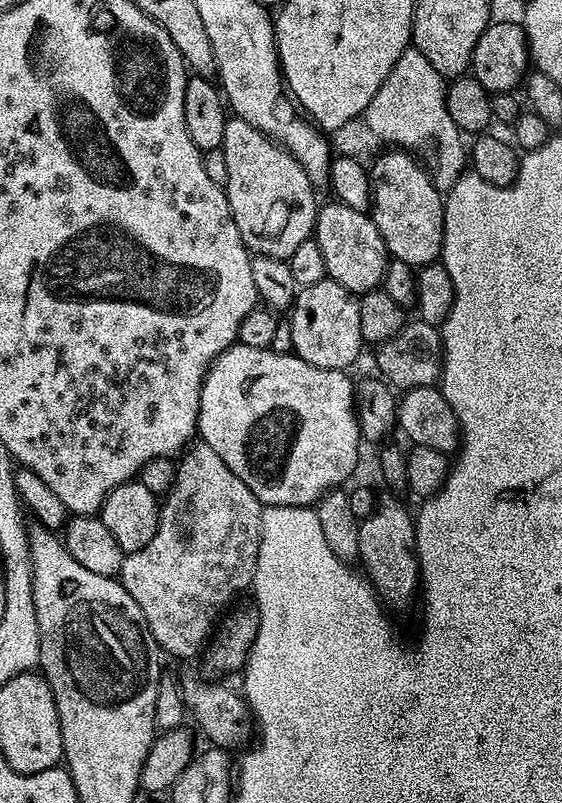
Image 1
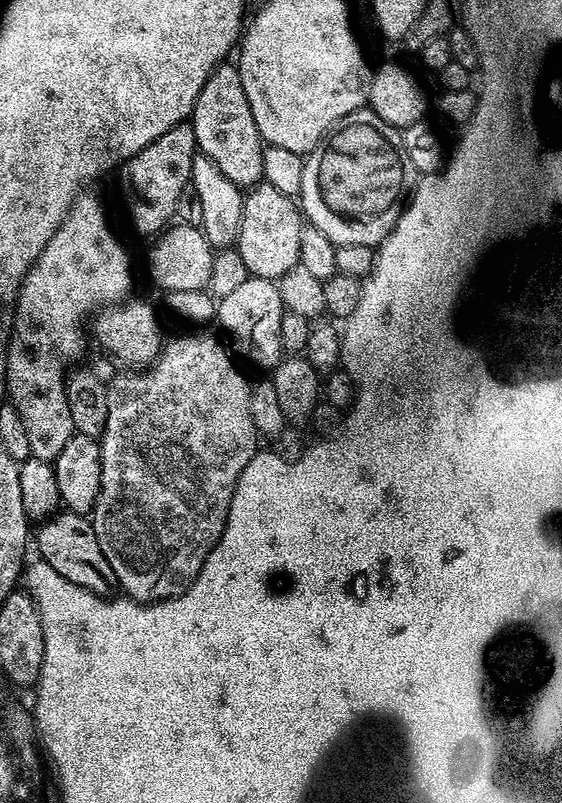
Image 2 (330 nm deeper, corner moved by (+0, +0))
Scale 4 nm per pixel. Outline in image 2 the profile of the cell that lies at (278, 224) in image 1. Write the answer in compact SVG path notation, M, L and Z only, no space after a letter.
M221 63L204 81L204 89L198 94L196 104L192 107L190 123L199 151L203 155L211 157L231 177L233 184L255 186L261 183L264 175L262 158L266 145L254 122L254 114L242 86L240 69L235 63L228 63Z

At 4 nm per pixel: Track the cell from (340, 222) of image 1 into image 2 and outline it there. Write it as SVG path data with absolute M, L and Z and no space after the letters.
M261 182L245 195L238 229L238 249L251 275L280 278L298 261L302 231L300 216L302 212L297 201L282 194L282 190L273 184Z

